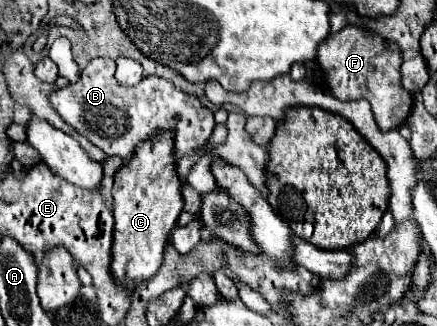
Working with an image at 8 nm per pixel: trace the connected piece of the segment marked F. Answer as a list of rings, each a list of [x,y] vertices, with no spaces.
[[[351,25],[339,33],[331,33],[317,51],[317,65],[325,81],[323,87],[339,101],[367,99],[371,103],[375,123],[381,131],[397,129],[411,113],[413,97],[401,87],[401,63],[401,51],[395,45],[379,39],[379,35],[371,35]]]

